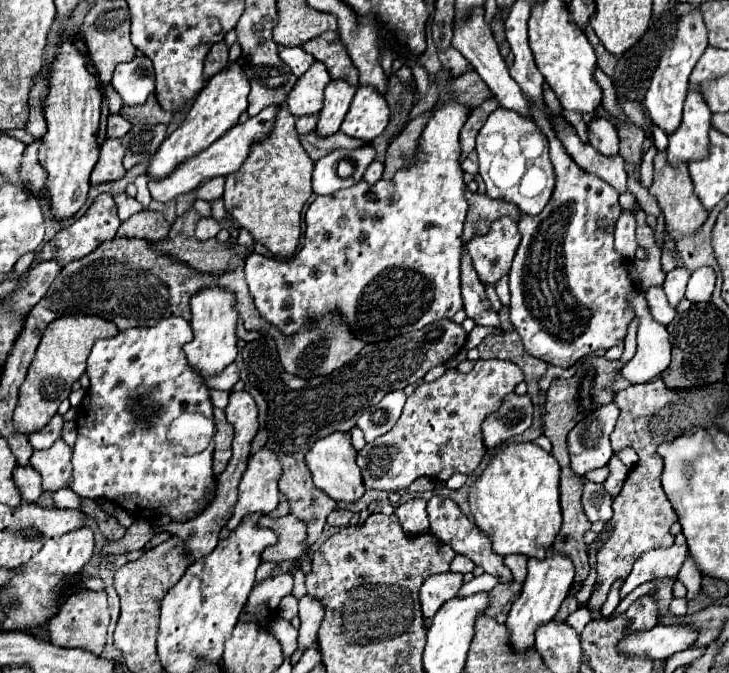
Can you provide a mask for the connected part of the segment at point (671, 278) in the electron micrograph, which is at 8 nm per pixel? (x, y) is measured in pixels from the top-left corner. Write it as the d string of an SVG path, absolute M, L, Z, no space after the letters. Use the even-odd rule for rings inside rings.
M674 268L672 272L666 274L666 282L664 282L664 292L670 300L670 306L676 306L682 298L684 298L684 292L686 292L686 284L690 280L690 270L686 268Z

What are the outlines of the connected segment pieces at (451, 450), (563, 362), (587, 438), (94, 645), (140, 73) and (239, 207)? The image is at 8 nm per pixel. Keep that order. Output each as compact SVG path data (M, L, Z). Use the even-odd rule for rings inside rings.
M478 360L472 368L472 372L462 374L456 368L450 368L442 378L434 382L422 382L416 392L408 398L404 412L396 426L376 438L372 444L366 444L358 456L356 462L362 470L364 486L370 490L386 490L386 492L398 492L406 490L416 478L428 476L446 482L452 474L472 474L478 464L482 462L486 454L486 444L482 438L482 422L488 414L492 414L496 408L500 408L502 398L510 392L514 392L516 384L522 382L522 370L516 364L502 362L502 360Z
M534 106L532 118L548 136L550 160L556 172L556 188L554 196L540 214L520 216L518 228L522 242L510 270L510 320L530 356L560 368L570 368L582 356L594 354L596 350L608 350L626 340L628 326L634 320L630 294L636 286L628 276L628 260L614 248L614 228L622 212L618 192L596 174L588 174L578 168L578 164L564 152L550 122L544 118L544 106Z
M614 402L600 406L596 412L580 420L568 434L568 452L572 470L584 476L588 470L602 468L612 458L610 434L618 420L618 406Z
M78 590L70 594L64 602L58 614L50 620L50 642L62 648L82 648L90 650L94 654L100 654L106 644L106 630L110 624L110 610L106 602L106 592L94 592L94 590Z
M136 56L134 60L120 64L114 72L112 86L122 96L124 104L136 106L144 104L148 94L154 92L154 68L146 56Z
M280 106L270 134L258 140L238 172L226 176L224 206L242 228L250 230L252 238L262 242L274 256L288 258L300 242L300 214L306 200L312 196L314 162L306 156L294 128L296 118L286 106Z

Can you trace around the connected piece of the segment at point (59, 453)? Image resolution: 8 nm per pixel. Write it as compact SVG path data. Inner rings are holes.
M60 438L48 450L34 450L30 464L42 476L42 488L48 492L56 492L60 488L68 488L72 476L72 448Z

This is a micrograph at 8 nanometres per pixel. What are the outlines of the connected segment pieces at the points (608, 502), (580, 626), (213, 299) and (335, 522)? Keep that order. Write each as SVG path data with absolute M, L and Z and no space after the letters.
M584 484L582 506L590 522L608 522L612 518L612 496L604 490L602 484Z
M580 606L576 612L572 612L568 618L566 618L566 624L568 626L572 626L578 634L584 630L584 626L590 622L590 612L588 612L588 608L586 606Z
M208 286L198 290L190 298L190 310L192 318L190 324L194 328L194 338L192 342L184 344L186 358L194 370L198 370L204 380L210 376L222 372L228 364L232 364L238 356L238 338L236 338L236 324L238 324L238 310L236 310L236 300L230 290L224 290L220 286Z
M344 508L334 510L334 512L328 516L328 524L330 524L330 526L338 526L338 528L348 526L350 520L352 520L352 512L350 512L350 510L344 510Z

